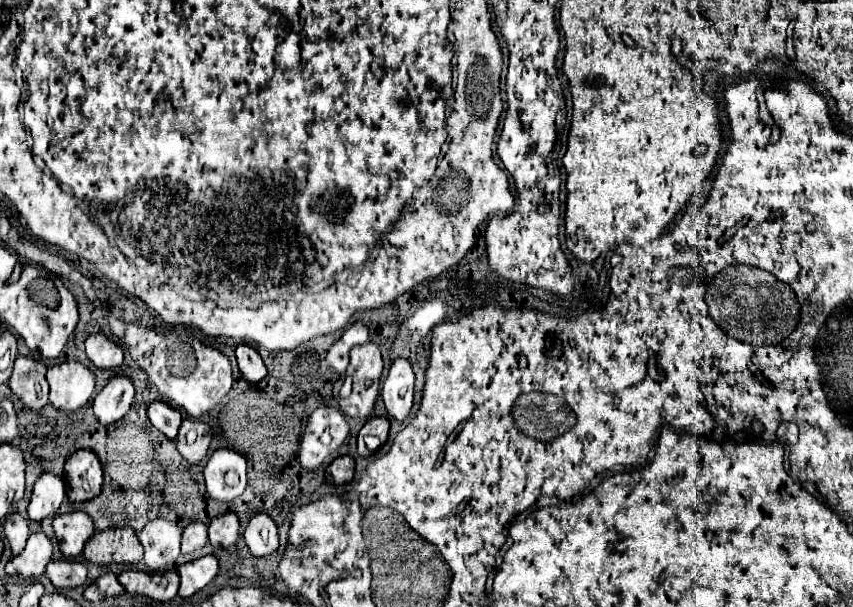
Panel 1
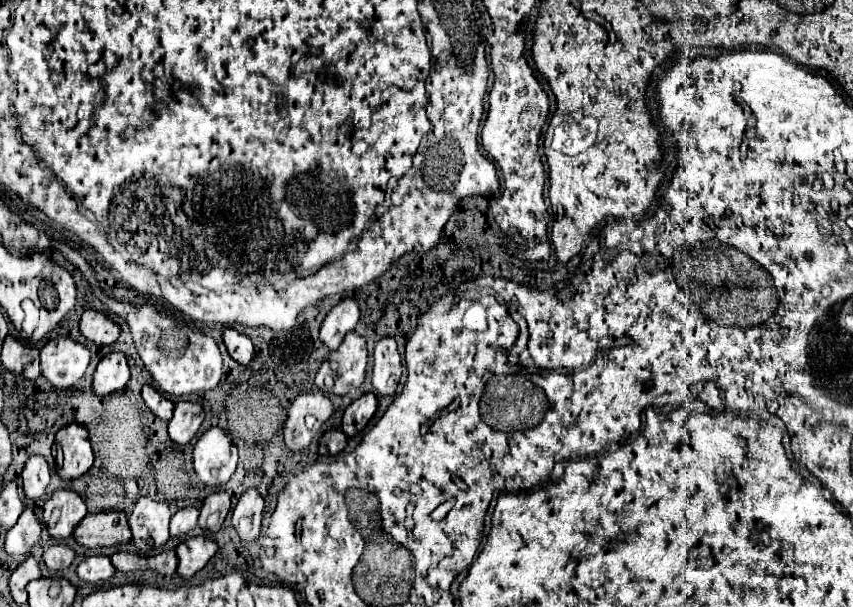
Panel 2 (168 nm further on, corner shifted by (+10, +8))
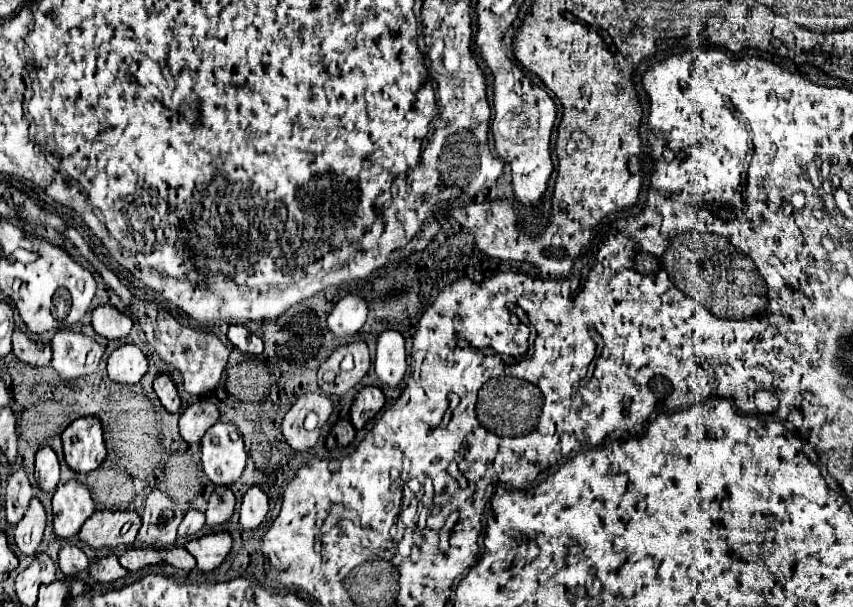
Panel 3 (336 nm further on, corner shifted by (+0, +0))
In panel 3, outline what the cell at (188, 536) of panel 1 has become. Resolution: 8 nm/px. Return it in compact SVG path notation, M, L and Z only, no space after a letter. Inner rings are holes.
M189 509L179 525L179 537L185 537L185 535L195 535L201 527L205 525L205 515L197 509Z

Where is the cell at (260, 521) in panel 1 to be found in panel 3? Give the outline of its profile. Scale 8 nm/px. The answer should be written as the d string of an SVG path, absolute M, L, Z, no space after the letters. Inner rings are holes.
M253 485L243 495L243 501L239 507L239 525L247 531L257 529L259 523L265 519L267 511L269 511L267 495L257 485Z

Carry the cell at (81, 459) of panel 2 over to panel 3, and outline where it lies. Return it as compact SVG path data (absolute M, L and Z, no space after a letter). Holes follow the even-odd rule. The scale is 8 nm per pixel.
M79 417L63 431L67 465L77 473L97 469L105 459L103 429L97 417Z

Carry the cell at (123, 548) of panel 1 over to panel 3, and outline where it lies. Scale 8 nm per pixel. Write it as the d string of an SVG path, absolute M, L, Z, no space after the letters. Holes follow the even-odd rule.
M95 511L79 531L79 539L93 549L131 545L139 533L141 517L135 511Z

